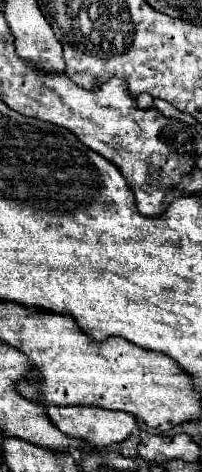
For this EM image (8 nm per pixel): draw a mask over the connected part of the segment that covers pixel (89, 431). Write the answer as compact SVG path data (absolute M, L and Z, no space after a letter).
M47 407L47 417L55 427L61 429L61 433L81 439L91 447L109 447L115 443L121 443L129 437L133 429L137 429L137 419L131 413L125 411L109 411L101 407Z

